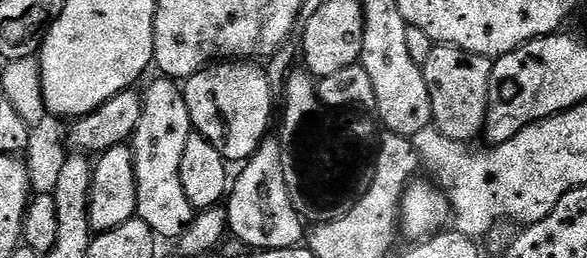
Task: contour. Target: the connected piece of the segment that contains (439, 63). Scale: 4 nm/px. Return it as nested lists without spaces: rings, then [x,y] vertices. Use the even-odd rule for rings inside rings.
[[[433,45],[426,64],[422,67],[426,88],[430,88],[432,120],[450,140],[471,143],[471,138],[481,137],[488,115],[488,93],[493,59],[471,54],[456,46]]]

